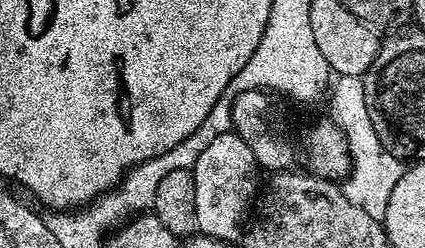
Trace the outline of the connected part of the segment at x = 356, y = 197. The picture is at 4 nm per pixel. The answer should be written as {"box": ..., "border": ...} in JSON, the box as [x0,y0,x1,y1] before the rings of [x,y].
{"box":[329,76,404,220],"border":[[[337,76],[333,80],[329,95],[330,111],[334,114],[331,115],[333,122],[344,132],[350,146],[350,173],[341,184],[342,192],[369,216],[385,220],[388,197],[392,197],[392,189],[396,189],[396,181],[400,181],[404,170],[403,160],[388,153],[380,137],[376,137],[376,129],[372,129],[372,117],[368,117],[368,109],[364,105],[364,85],[359,76]]]}

